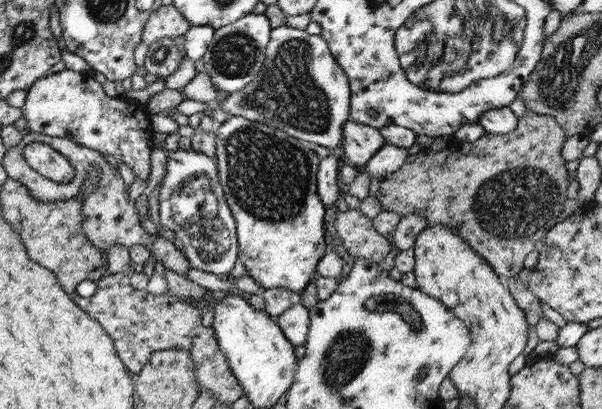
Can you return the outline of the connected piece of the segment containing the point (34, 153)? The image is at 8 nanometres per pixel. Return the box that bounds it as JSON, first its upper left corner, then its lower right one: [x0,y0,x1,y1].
[23,144,74,182]

